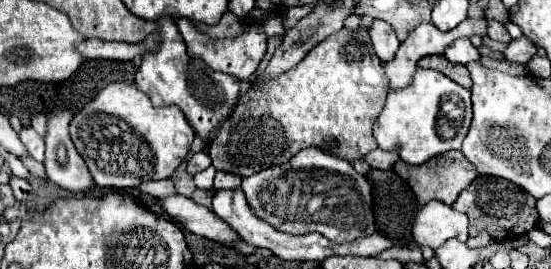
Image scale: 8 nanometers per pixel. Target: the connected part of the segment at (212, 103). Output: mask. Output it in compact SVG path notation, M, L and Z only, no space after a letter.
M167 17L159 19L159 23L161 23L159 51L143 55L141 67L135 73L135 85L151 99L155 107L177 105L187 115L187 123L193 127L193 131L203 141L209 141L213 129L233 113L239 99L241 81L235 75L211 71L201 59L189 57L177 25Z

